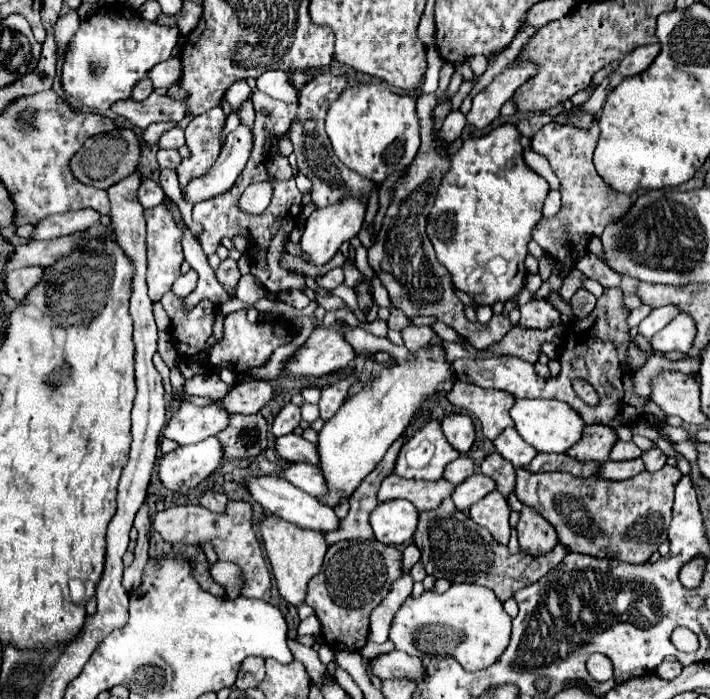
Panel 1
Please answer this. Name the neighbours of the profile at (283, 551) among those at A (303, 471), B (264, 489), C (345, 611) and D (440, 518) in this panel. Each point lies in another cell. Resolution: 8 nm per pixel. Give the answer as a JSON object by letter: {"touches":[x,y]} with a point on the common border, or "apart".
{"A":"apart","B":{"touches":[295,523]},"C":{"touches":[314,575]},"D":"apart"}

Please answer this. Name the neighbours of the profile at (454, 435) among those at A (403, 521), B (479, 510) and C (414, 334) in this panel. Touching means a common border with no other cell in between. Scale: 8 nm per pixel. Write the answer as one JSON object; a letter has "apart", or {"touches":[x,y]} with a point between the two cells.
{"A":"apart","B":"apart","C":"apart"}

